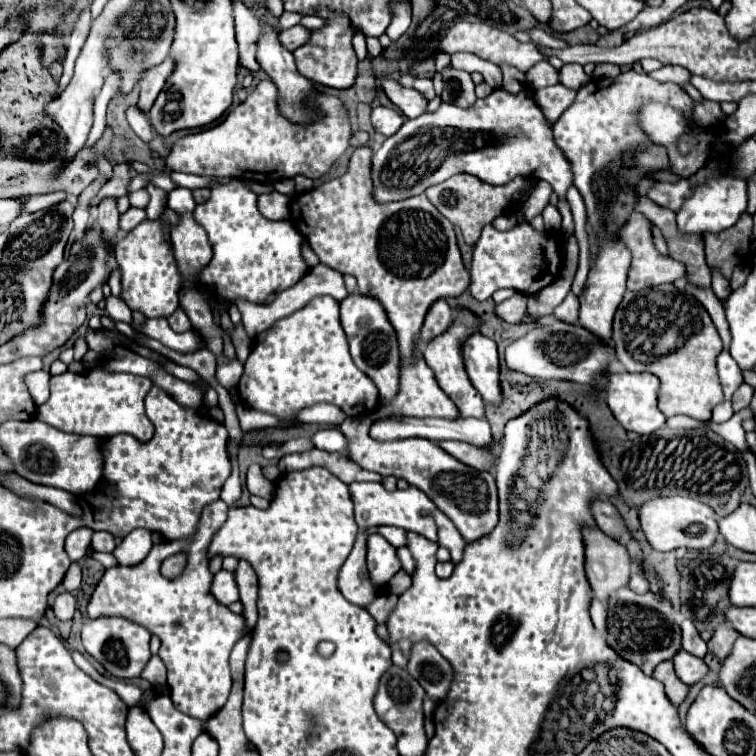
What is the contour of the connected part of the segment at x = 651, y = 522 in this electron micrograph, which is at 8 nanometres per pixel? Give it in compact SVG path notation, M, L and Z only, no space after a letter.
M654 497L644 501L638 509L640 527L646 535L646 541L656 551L672 551L678 547L686 549L708 549L718 537L718 521L714 511L690 497Z

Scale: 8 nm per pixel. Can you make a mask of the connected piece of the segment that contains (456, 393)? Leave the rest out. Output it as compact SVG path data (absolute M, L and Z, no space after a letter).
M458 309L456 313L458 313L458 317L466 319L466 321L472 323L474 327L466 327L466 325L462 325L460 321L454 321L454 323L450 325L448 333L442 333L440 337L436 337L434 341L430 341L430 343L424 347L424 359L426 359L428 367L434 371L440 389L442 389L442 391L452 399L452 403L458 407L460 417L462 417L462 419L468 419L468 417L480 419L480 417L484 417L484 401L482 401L480 393L472 387L472 383L470 383L470 379L468 379L468 375L466 375L466 369L464 369L464 361L462 361L462 341L464 341L474 329L478 329L476 325L478 325L480 321L478 321L476 315L472 315L472 313L466 311L466 309Z

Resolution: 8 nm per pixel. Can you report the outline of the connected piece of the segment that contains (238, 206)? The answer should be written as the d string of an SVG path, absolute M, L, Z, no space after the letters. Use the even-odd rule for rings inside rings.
M232 179L224 185L212 187L212 197L196 205L194 219L206 229L214 257L202 269L200 283L216 297L230 301L242 297L252 303L272 303L278 293L300 281L306 273L306 263L300 253L302 235L288 221L268 221L256 207L258 195L242 181Z

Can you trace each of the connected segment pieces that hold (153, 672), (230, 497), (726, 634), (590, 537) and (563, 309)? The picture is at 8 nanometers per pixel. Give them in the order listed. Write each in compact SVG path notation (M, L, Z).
M152 655L152 659L148 661L148 665L144 667L144 671L142 671L140 677L146 679L146 681L150 681L156 687L166 685L166 667L164 667L162 659L158 655Z
M237 457L231 458L231 464L232 473L230 475L230 479L224 483L220 493L220 499L222 499L222 501L226 501L228 505L234 505L242 495L242 485L239 476Z
M718 625L716 627L716 631L714 631L714 635L710 637L710 641L708 641L708 651L712 653L712 655L716 655L718 659L724 659L724 657L728 657L728 653L732 651L732 645L734 645L734 641L738 639L738 633L736 633L736 629L732 629L730 625Z
M584 527L584 567L592 595L606 601L614 591L628 585L630 555L624 545L604 535L598 527Z
M568 293L568 297L554 309L554 319L558 321L564 321L564 323L578 323L578 311L580 311L580 305L578 305L578 299L574 293Z

